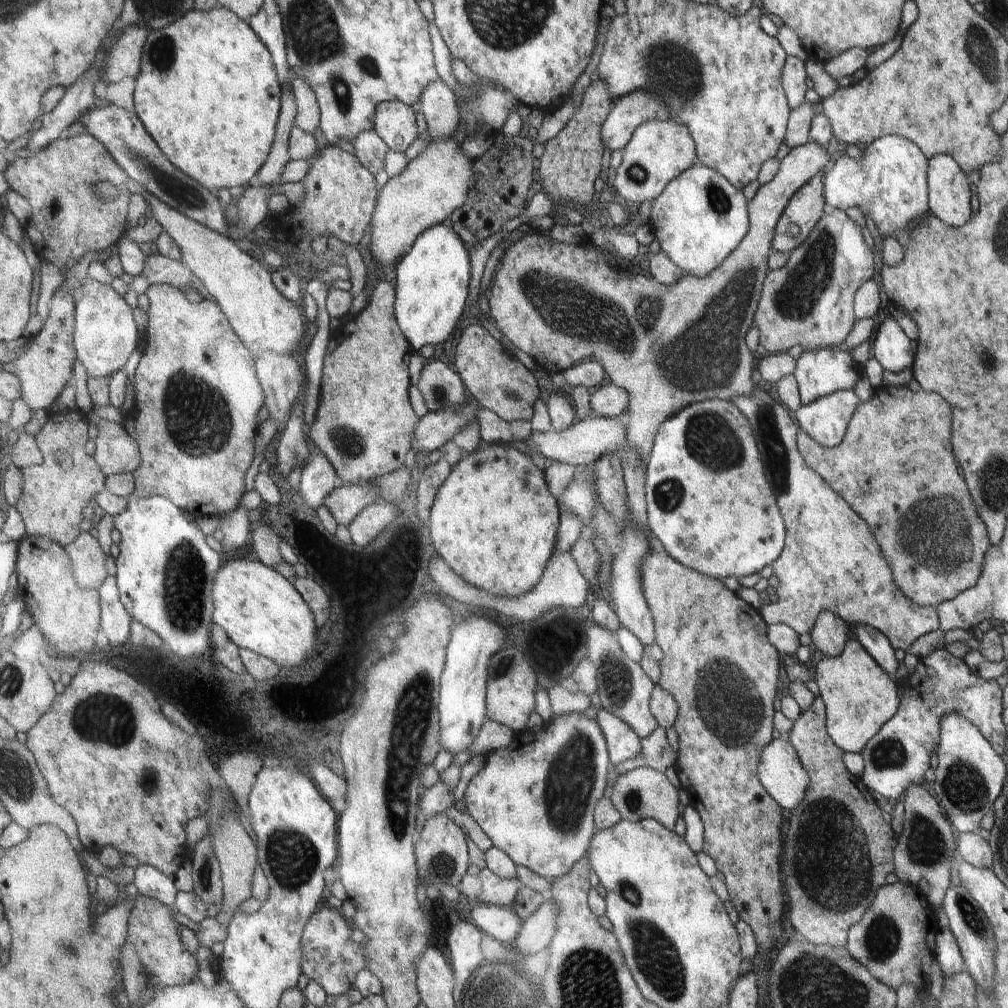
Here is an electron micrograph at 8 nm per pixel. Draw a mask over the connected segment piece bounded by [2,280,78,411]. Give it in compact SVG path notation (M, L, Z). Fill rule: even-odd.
M65 280L55 288L51 298L50 311L45 324L41 330L28 342L28 351L15 359L13 362L8 362L2 365L2 368L7 372L12 372L21 381L22 384L22 400L31 411L43 409L50 411L50 407L55 400L61 396L63 388L67 386L69 380L74 376L74 364L78 359L77 351L74 347L74 334L76 331L76 300L72 295L71 287L65 283Z

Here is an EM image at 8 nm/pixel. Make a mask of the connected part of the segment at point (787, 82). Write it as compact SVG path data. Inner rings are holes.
M786 56L780 70L780 83L790 109L805 102L805 77L804 61L794 56Z

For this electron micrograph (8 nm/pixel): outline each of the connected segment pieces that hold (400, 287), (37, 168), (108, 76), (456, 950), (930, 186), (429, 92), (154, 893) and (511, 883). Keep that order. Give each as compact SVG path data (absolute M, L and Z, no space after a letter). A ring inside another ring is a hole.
M445 224L427 229L412 246L412 250L399 260L396 265L396 319L404 332L405 338L412 344L415 352L421 350L425 344L439 346L449 340L457 322L465 312L468 302L469 282L471 282L471 254L465 242Z
M81 133L72 137L56 140L44 151L34 157L16 159L3 172L10 189L24 196L32 208L32 216L24 227L31 238L35 252L41 259L46 259L59 268L61 273L68 272L66 264L79 260L91 252L107 252L113 246L113 240L121 240L125 226L129 222L127 208L131 202L131 192L127 188L128 172L113 158L109 149L91 133ZM114 182L119 188L119 196L111 202L100 201L94 193L94 184Z
M129 25L124 30L109 54L104 82L118 83L140 75L144 46L151 32L145 25Z
M471 920L461 922L449 936L450 964L456 976L455 994L461 997L461 990L472 980L473 973L487 960L483 954L484 932Z
M937 155L930 158L926 166L926 185L928 214L937 217L943 224L950 227L960 227L965 224L973 213L969 210L969 182L967 176L947 155Z
M441 79L424 90L419 107L435 139L450 138L462 121L456 93Z
M139 865L136 868L136 879L133 883L138 893L157 900L176 908L176 896L178 895L177 885L174 879L169 878L153 865Z
M487 866L480 871L479 877L483 890L477 902L488 905L509 906L517 898L520 886L523 885L519 878L502 879Z

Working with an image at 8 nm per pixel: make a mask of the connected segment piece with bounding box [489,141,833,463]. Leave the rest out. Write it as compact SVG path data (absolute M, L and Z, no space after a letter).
M808 141L804 145L793 147L779 161L777 174L775 174L769 182L762 184L757 189L754 197L747 202L749 223L748 232L744 238L740 240L740 244L736 247L736 250L729 254L724 262L719 264L719 266L717 266L715 270L712 270L706 277L694 277L692 274L685 274L683 278L673 286L664 285L655 277L646 278L641 274L635 275L633 273L627 274L626 272L617 271L615 267L609 265L609 262L607 262L607 258L605 258L601 249L597 248L598 246L593 245L593 241L590 239L569 245L567 242L553 240L551 236L548 236L547 234L549 234L550 229L544 231L532 229L531 235L525 235L518 241L514 242L503 254L500 262L500 269L495 275L495 281L493 284L490 284L489 306L491 308L492 317L494 318L500 332L503 333L511 343L515 344L519 349L531 356L537 366L546 369L551 375L557 372L563 373L571 367L571 364L579 362L582 356L590 354L595 360L597 360L597 362L601 363L610 380L629 391L630 405L628 412L624 417L626 431L628 432L630 444L640 452L642 459L648 463L650 461L656 436L658 435L661 426L663 426L663 423L666 420L669 420L672 416L681 412L685 407L688 407L693 403L700 403L707 399L721 399L727 401L732 397L749 397L754 391L754 384L751 381L751 374L753 374L751 370L754 366L753 353L745 344L745 336L749 327L755 327L750 325L755 322L754 313L756 312L762 284L766 272L768 271L766 260L770 253L770 244L772 236L774 235L774 228L776 227L777 221L792 194L797 192L807 180L828 168L832 162L832 158L833 157L826 153L825 148L820 147L818 144L811 141Z

